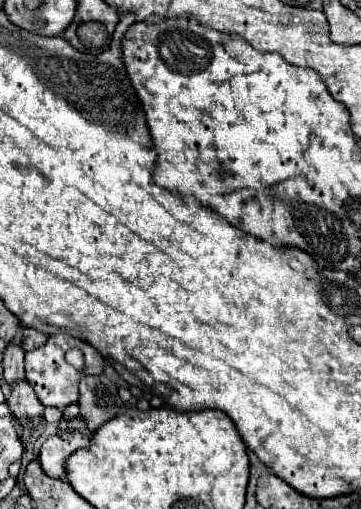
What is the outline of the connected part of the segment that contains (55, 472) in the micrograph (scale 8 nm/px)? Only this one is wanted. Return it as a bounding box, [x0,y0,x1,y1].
[39,431,89,479]

